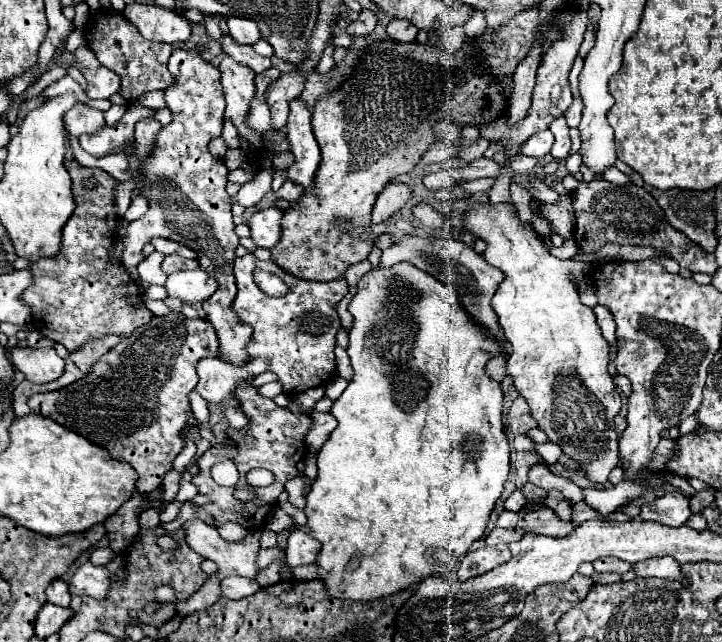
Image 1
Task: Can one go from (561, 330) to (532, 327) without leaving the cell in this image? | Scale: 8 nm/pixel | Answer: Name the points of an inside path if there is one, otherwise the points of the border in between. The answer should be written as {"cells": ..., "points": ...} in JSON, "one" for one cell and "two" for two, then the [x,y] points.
{"cells":"one","points":[[533,324]]}

